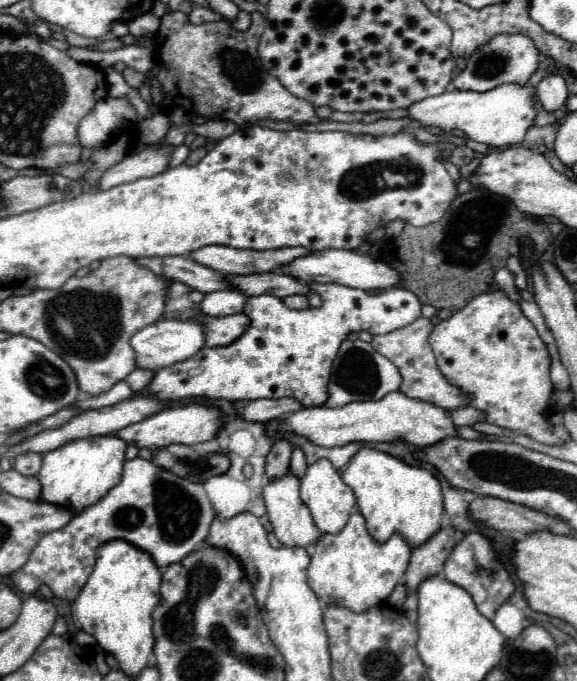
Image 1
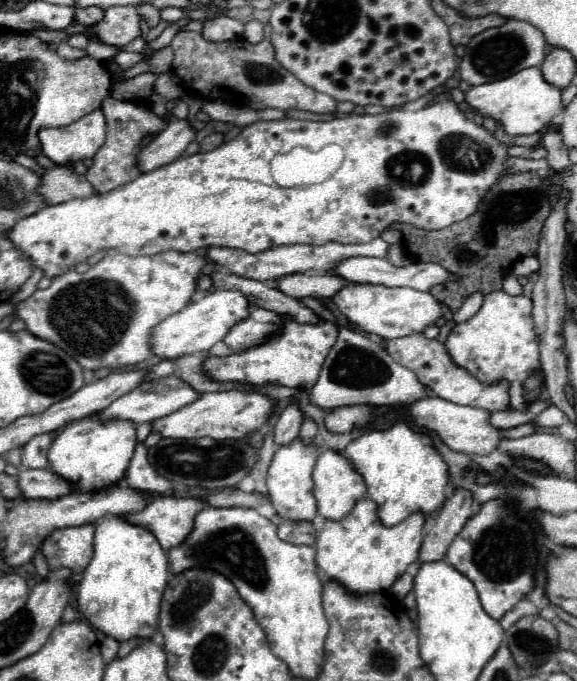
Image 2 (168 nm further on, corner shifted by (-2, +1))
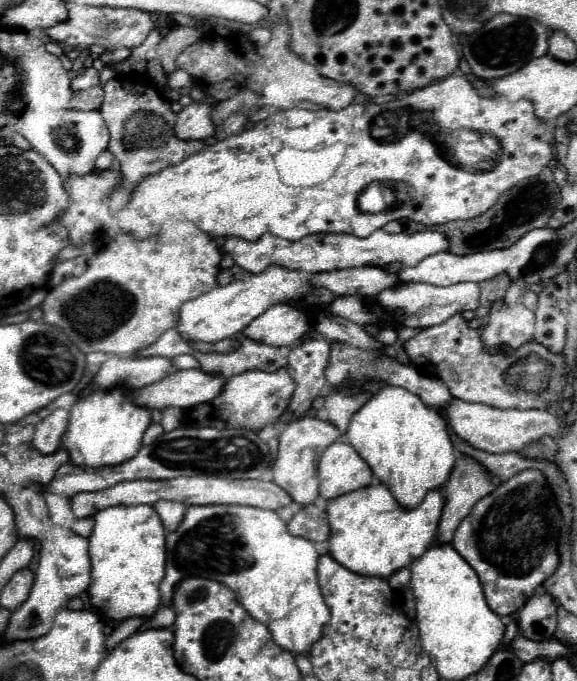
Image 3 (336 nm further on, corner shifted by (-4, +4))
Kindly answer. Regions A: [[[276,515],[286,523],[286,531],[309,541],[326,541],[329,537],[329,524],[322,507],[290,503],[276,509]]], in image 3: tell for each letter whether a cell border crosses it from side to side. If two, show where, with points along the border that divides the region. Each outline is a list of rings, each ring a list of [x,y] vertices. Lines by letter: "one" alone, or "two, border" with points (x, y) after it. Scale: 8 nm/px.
A: two, border (306, 506), (287, 523), (288, 530)

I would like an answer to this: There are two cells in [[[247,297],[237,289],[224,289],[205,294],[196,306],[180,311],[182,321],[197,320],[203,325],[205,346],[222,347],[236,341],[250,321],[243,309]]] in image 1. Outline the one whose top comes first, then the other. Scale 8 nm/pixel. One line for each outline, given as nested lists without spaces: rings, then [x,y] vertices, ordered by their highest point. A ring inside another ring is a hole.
[[[224,289],[205,294],[203,301],[197,305],[200,312],[212,317],[228,316],[242,313],[247,297],[237,289]]]
[[[192,307],[180,311],[179,319],[182,321],[197,320],[203,325],[205,346],[222,347],[236,341],[248,328],[250,321],[244,313],[212,317],[200,312],[200,308]]]

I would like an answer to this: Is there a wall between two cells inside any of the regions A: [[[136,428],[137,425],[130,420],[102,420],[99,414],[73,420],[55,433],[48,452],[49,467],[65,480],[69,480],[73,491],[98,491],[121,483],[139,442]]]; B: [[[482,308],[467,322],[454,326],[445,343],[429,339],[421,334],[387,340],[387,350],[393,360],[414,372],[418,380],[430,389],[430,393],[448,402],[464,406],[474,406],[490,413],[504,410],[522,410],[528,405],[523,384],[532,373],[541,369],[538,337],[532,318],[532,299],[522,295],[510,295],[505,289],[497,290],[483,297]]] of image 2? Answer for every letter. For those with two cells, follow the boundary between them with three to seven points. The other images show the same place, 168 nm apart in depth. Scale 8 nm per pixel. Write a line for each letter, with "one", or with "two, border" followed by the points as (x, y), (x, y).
A: one
B: two, border (445, 343), (449, 356), (483, 382), (492, 383), (504, 379), (509, 384), (510, 408)

